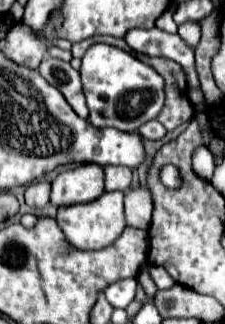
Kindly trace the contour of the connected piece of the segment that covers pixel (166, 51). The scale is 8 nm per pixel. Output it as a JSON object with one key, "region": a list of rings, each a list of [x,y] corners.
{"region":[[[152,27],[152,29],[130,31],[126,35],[126,41],[128,41],[130,49],[134,49],[142,55],[166,57],[166,59],[180,63],[186,73],[188,87],[200,89],[200,81],[198,81],[198,73],[196,73],[196,65],[194,65],[194,51],[180,39],[180,35],[170,35],[158,27]]]}

